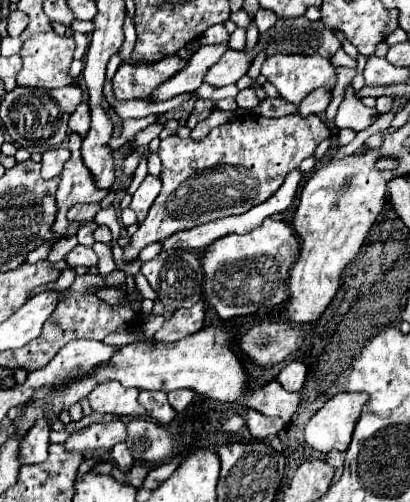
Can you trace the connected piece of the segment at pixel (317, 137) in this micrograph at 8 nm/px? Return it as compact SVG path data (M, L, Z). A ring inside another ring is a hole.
M249 114L213 128L201 140L193 140L191 136L179 138L177 134L167 136L159 146L163 188L147 214L147 222L139 224L137 232L129 238L129 244L123 248L123 262L129 264L135 260L151 242L161 242L175 232L211 220L243 214L267 200L277 192L285 174L311 156L327 136L329 128L319 116L301 118L299 114L281 118Z

